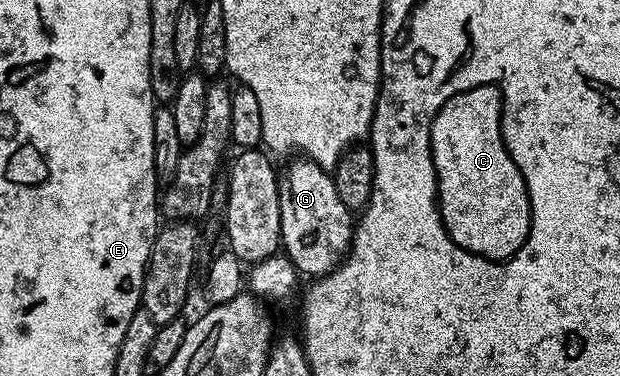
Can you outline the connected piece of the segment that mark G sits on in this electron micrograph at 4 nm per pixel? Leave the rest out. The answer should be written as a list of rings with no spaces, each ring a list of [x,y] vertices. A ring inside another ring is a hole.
[[[292,159],[288,170],[283,170],[280,182],[280,214],[282,215],[282,231],[280,244],[283,256],[289,257],[297,274],[308,276],[308,279],[325,277],[327,273],[339,267],[340,262],[348,256],[352,248],[352,234],[354,232],[354,213],[338,199],[338,191],[334,191],[332,174],[318,163],[307,159]]]

